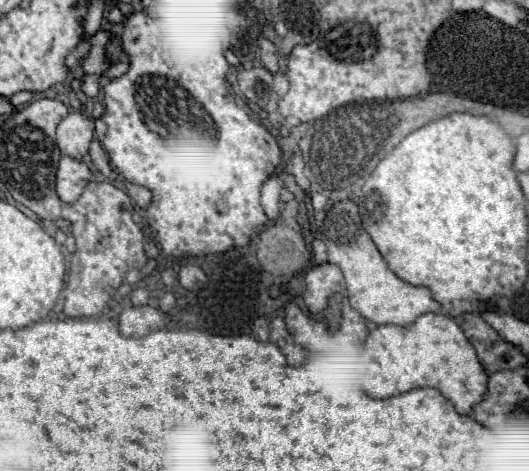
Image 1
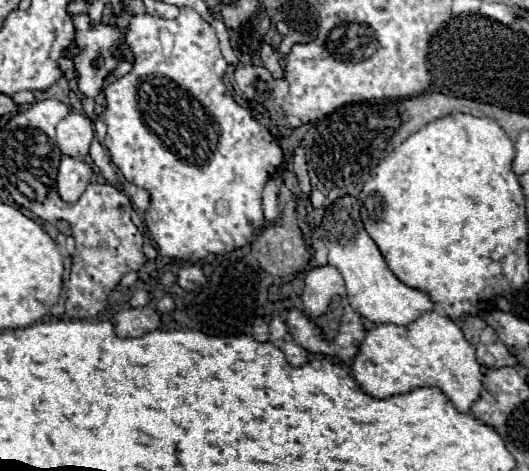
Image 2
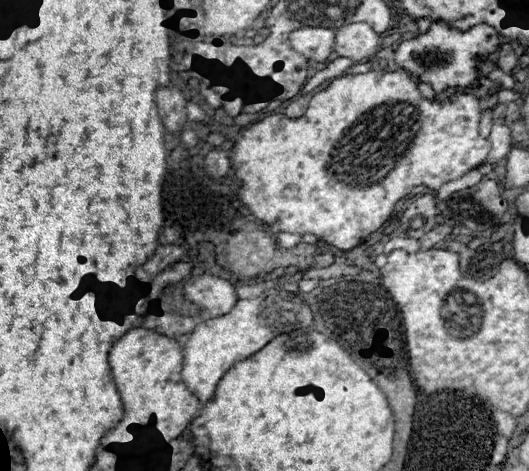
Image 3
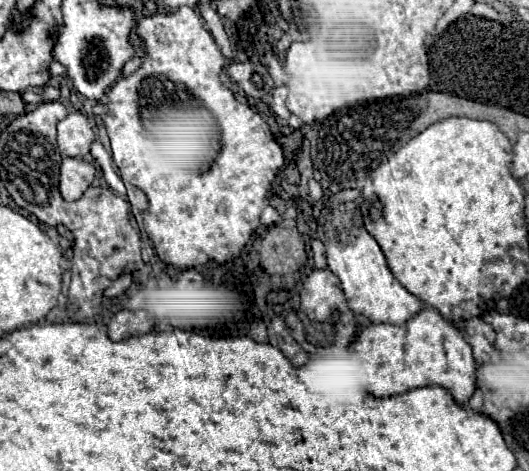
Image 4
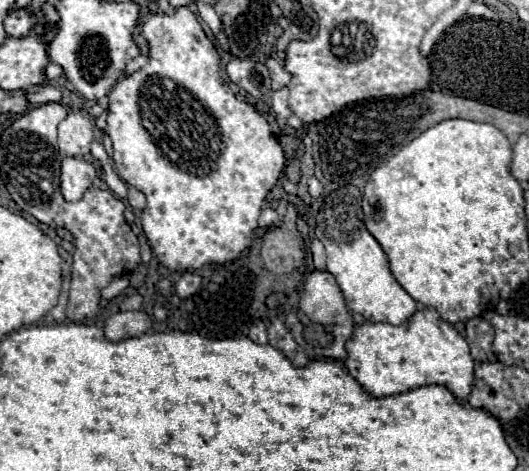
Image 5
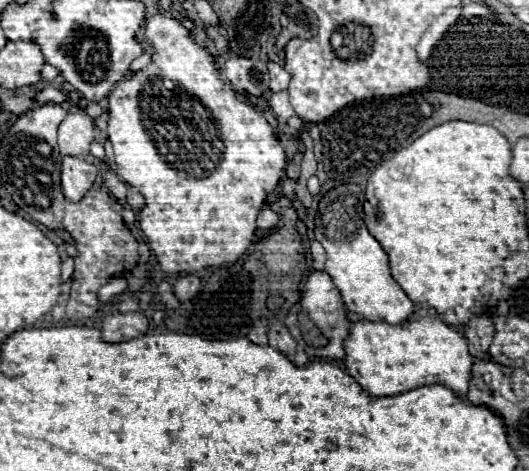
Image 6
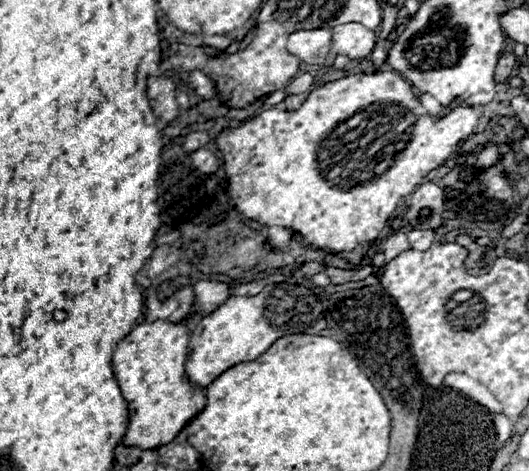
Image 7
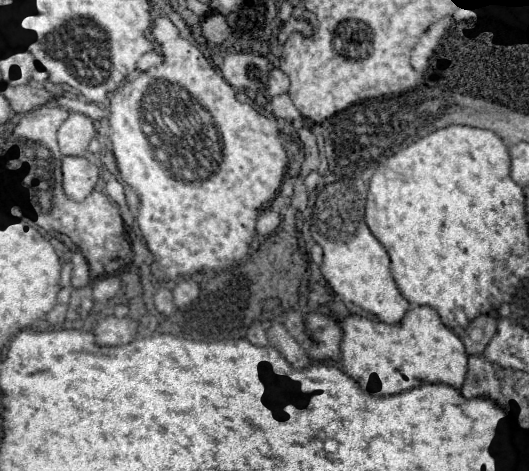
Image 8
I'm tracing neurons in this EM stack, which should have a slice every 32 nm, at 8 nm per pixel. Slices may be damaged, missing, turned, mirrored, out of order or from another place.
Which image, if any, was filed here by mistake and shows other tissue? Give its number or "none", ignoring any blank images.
none

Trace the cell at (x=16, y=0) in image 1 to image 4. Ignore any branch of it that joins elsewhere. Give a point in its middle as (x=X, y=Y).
(x=4, y=2)

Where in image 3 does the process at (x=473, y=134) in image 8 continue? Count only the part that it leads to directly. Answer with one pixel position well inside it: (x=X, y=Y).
(x=293, y=420)

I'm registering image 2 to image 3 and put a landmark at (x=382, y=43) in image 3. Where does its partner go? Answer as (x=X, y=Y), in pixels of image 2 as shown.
(x=78, y=109)

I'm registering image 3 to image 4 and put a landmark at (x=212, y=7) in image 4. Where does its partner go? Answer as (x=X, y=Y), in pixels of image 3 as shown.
(x=490, y=172)

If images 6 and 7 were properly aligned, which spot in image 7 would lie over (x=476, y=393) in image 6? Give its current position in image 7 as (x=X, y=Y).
(x=121, y=457)

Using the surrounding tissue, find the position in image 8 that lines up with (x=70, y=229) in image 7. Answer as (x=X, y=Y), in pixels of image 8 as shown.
(x=245, y=429)

